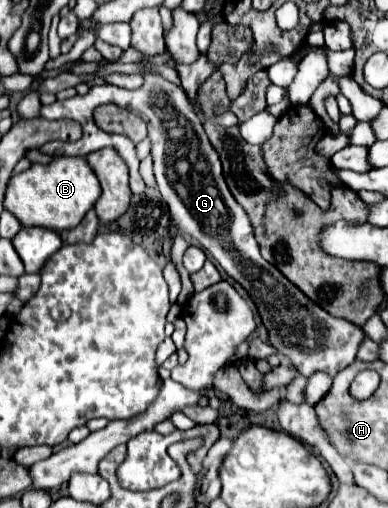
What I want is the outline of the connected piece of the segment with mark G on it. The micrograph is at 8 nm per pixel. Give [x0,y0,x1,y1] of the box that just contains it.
[39,60,365,376]

